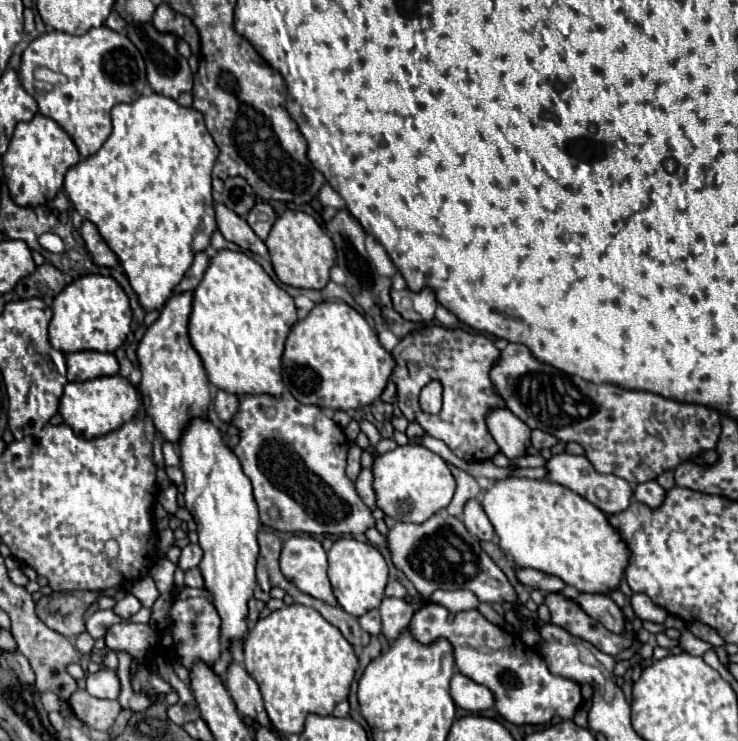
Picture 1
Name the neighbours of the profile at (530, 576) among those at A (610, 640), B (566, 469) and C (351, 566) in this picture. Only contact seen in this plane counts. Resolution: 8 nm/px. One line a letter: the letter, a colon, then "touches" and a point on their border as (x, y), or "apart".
A: touches (552, 591)
B: apart
C: apart

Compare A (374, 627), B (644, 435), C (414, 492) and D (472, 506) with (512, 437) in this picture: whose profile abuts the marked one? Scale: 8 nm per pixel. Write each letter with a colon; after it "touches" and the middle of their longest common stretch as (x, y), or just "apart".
A: apart
B: touches (518, 417)
C: apart
D: apart

